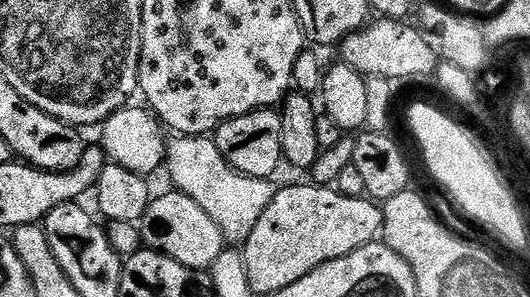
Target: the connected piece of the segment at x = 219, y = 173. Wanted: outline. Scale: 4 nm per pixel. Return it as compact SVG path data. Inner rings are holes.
M207 135L172 136L167 141L165 173L171 176L171 181L175 184L172 186L178 192L189 195L189 199L193 199L193 203L197 203L197 207L201 207L201 211L205 211L205 215L209 215L209 219L217 223L217 227L223 232L224 242L227 243L242 243L249 239L249 235L253 235L257 219L261 219L265 207L273 203L277 192L274 180L238 173L223 158L214 140Z

